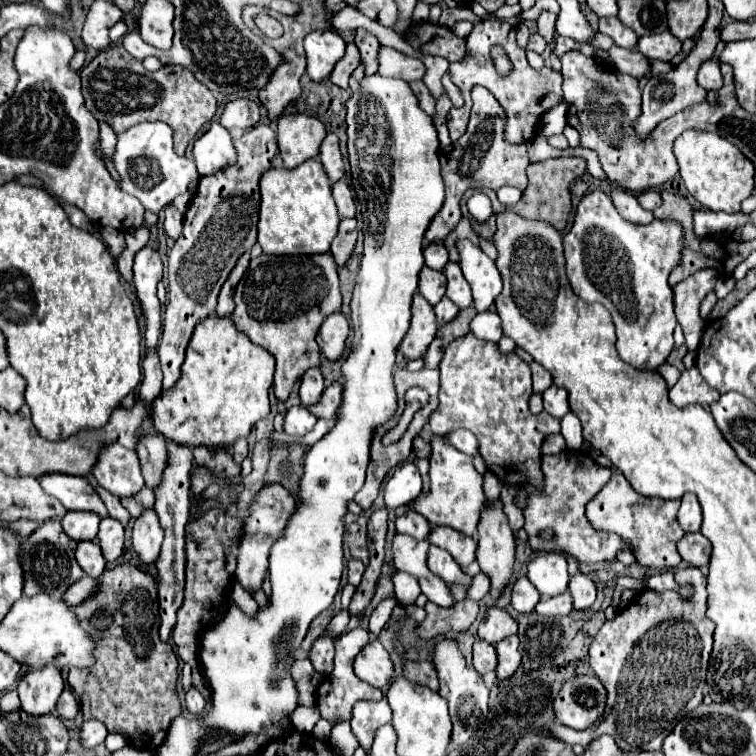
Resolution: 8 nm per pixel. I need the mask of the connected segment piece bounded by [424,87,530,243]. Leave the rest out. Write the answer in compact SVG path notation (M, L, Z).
M474 87L472 89L472 115L470 119L491 119L492 121L470 121L466 133L452 143L452 151L448 155L440 157L442 163L442 179L444 179L444 189L446 189L446 201L442 205L442 209L436 213L436 217L432 219L430 227L426 229L426 241L434 243L434 241L444 241L446 235L450 231L454 231L454 227L460 221L460 199L464 195L464 191L472 185L478 189L494 189L498 191L500 187L516 187L516 189L524 189L528 187L528 177L526 177L526 167L528 167L528 153L526 153L526 145L508 145L504 141L504 111L500 107L500 103L494 99L494 95L486 89L486 87Z

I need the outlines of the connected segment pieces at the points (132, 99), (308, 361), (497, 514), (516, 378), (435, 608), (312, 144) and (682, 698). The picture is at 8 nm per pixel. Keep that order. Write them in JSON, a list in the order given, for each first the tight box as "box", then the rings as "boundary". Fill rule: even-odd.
[{"box":[80,43,216,155],"boundary":[[[112,43],[108,49],[100,51],[80,69],[80,77],[86,107],[98,121],[106,121],[116,133],[142,121],[164,121],[174,131],[174,151],[178,155],[184,155],[188,143],[216,113],[214,95],[196,81],[188,69],[166,65],[150,73],[122,47],[122,43]]]},{"box":[232,253,342,401],"boundary":[[[330,253],[322,255],[260,255],[250,261],[248,271],[240,279],[236,293],[234,293],[236,309],[232,311],[236,327],[250,337],[252,343],[264,347],[276,359],[276,373],[274,373],[274,393],[280,401],[286,401],[290,395],[292,385],[304,375],[306,369],[320,365],[320,349],[314,341],[322,321],[340,311],[342,295],[338,291],[338,273],[336,263]]]},{"box":[476,499,514,597],"boundary":[[[500,499],[488,501],[480,513],[476,559],[482,571],[490,575],[492,597],[498,597],[514,567],[514,535]]]},{"box":[428,331,560,491],"boundary":[[[468,331],[446,347],[438,369],[440,405],[428,421],[432,433],[446,435],[454,429],[470,429],[478,439],[478,453],[482,455],[488,471],[506,485],[530,485],[536,491],[542,491],[542,443],[548,435],[560,433],[560,419],[548,413],[530,413],[530,367],[516,353],[504,355],[496,343],[480,341],[472,331]]]},{"box":[418,599,478,639],"boundary":[[[470,599],[452,605],[452,609],[440,609],[440,605],[432,605],[432,601],[428,601],[424,609],[428,617],[418,627],[418,635],[422,639],[432,639],[448,631],[466,631],[478,615],[478,603]]]},{"box":[278,113,326,169],"boundary":[[[296,113],[284,115],[278,121],[278,149],[284,167],[292,169],[318,155],[320,143],[326,137],[326,127],[316,117]]]},{"box":[544,567,714,751],"boundary":[[[686,567],[676,571],[676,583],[690,583],[694,587],[694,593],[684,599],[678,591],[656,593],[652,589],[644,589],[626,605],[626,609],[618,611],[612,621],[606,621],[602,625],[590,645],[590,667],[608,691],[604,715],[596,721],[596,725],[590,725],[584,731],[574,731],[552,721],[546,723],[544,727],[556,733],[558,739],[570,745],[580,743],[582,747],[586,747],[592,739],[606,733],[614,737],[616,745],[620,745],[622,751],[656,751],[660,749],[664,737],[674,729],[674,725],[702,703],[702,687],[706,685],[706,669],[714,631],[714,623],[706,617],[706,577],[698,567]]]}]

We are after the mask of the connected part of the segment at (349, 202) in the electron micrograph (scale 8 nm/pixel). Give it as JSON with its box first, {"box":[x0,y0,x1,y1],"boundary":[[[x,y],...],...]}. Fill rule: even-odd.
{"box":[332,179,356,219],"boundary":[[[344,179],[336,181],[332,185],[332,195],[334,195],[334,201],[336,201],[336,207],[338,207],[338,215],[344,219],[344,217],[354,217],[356,213],[356,205],[354,205],[354,195],[350,191],[350,187],[346,185]]]}

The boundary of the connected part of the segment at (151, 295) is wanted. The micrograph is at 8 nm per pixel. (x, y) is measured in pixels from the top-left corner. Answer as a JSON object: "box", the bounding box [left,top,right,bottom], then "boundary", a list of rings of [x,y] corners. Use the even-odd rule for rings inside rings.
{"box":[134,247,162,349],"boundary":[[[142,247],[134,253],[134,285],[138,299],[146,315],[146,349],[156,349],[160,339],[160,301],[156,297],[156,285],[162,279],[162,261],[156,249]]]}

